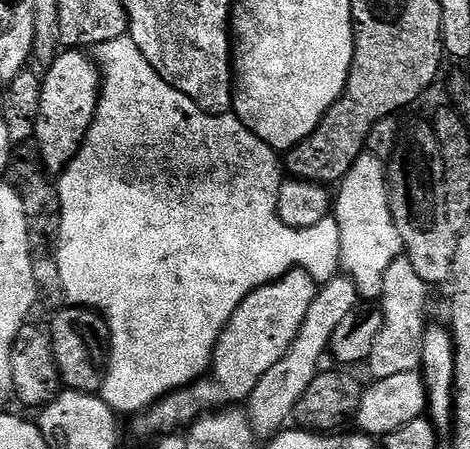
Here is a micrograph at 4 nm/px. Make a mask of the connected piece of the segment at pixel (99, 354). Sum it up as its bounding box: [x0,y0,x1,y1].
[47,307,109,394]

